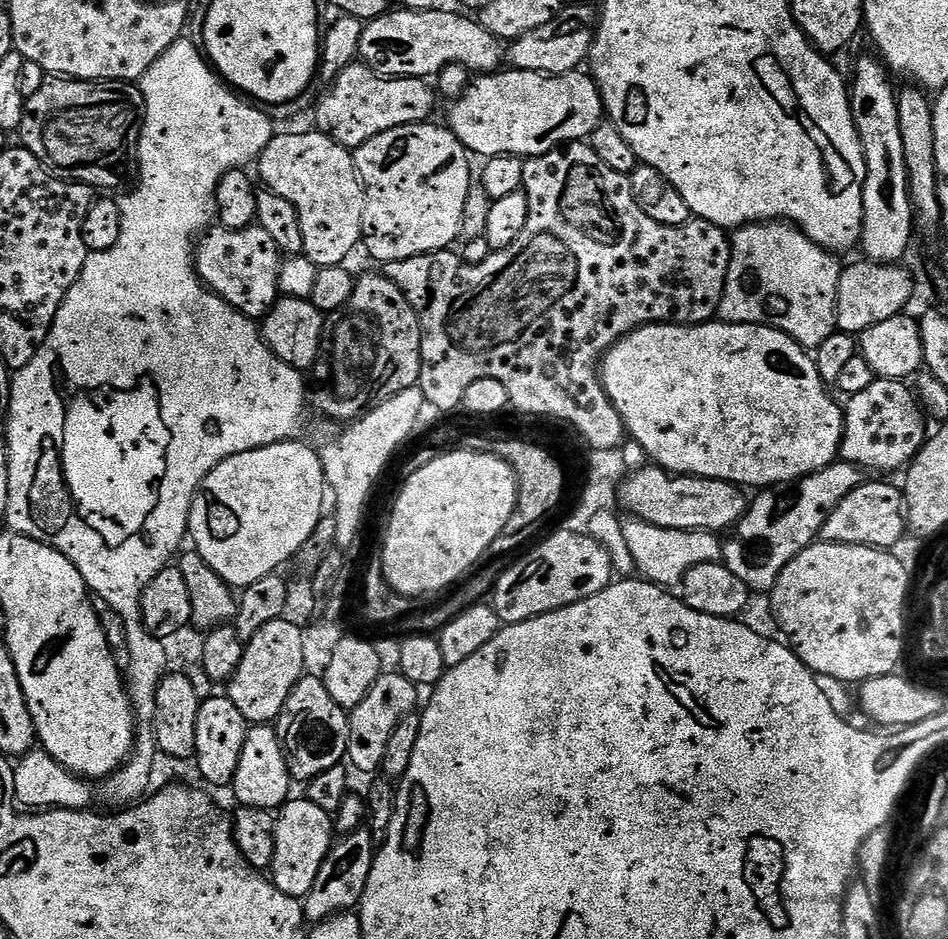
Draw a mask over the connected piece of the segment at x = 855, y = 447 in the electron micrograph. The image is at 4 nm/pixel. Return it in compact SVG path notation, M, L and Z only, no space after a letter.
M875 380L866 390L858 390L858 394L847 397L844 408L844 438L840 443L839 459L845 464L853 464L855 468L868 472L896 472L907 469L914 457L924 447L930 435L930 428L924 425L926 415L921 408L917 393L902 380Z

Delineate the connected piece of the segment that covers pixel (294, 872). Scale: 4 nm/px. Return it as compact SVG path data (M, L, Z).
M307 798L289 799L279 809L274 830L274 858L270 869L270 879L282 894L303 898L314 886L314 878L318 878L318 870L322 870L322 862L326 862L326 854L332 848L333 813L314 806Z

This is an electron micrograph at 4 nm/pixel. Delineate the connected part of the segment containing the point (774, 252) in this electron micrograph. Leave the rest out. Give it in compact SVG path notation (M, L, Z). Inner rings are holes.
M748 224L731 233L732 257L718 313L726 324L765 324L805 346L818 346L838 331L836 303L842 264L794 224Z

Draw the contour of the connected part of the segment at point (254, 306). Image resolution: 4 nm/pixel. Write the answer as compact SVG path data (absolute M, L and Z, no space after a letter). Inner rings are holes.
M212 226L199 237L194 248L196 273L209 290L221 296L230 306L257 322L263 321L280 295L282 254L274 246L274 238L259 226L226 228Z

